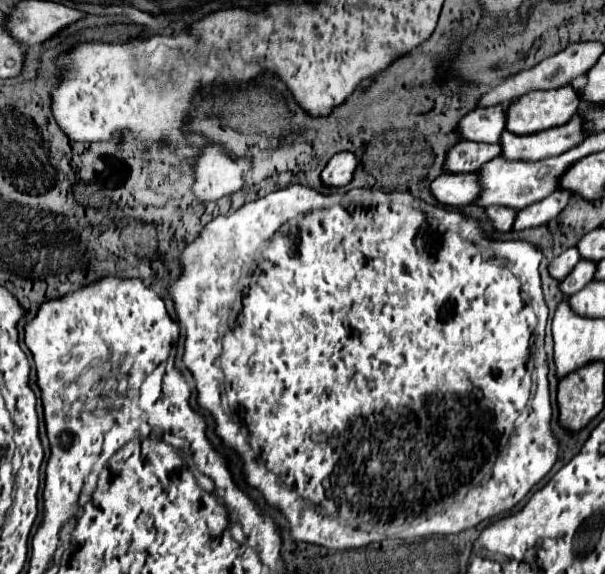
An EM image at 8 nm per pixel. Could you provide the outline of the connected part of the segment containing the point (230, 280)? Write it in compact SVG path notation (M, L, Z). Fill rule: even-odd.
M293 184L293 186L281 188L277 192L271 192L271 194L263 196L263 198L259 198L255 202L249 202L249 204L245 204L243 208L239 208L237 212L233 212L229 216L215 218L213 222L209 222L205 226L205 230L201 232L201 236L195 242L187 244L187 248L183 250L183 254L181 254L179 260L185 266L185 270L179 276L179 280L175 280L171 284L171 296L173 296L173 302L175 302L177 318L179 318L181 326L187 330L183 364L189 368L189 372L193 374L193 378L197 382L197 400L199 400L199 406L205 408L205 410L209 410L213 414L213 418L217 422L217 434L219 434L219 438L227 446L231 446L233 450L239 452L239 456L243 460L243 470L245 470L247 484L253 486L253 488L257 488L271 506L279 508L285 514L289 532L291 532L291 536L295 540L317 544L317 546L325 546L325 548L333 548L333 550L349 550L349 548L361 548L361 546L367 546L371 542L385 540L385 538L413 540L413 538L425 538L425 536L431 536L431 534L459 534L459 532L463 532L467 528L475 528L477 524L481 524L481 522L485 522L485 520L489 520L493 516L499 516L499 514L511 510L553 468L553 464L557 460L557 440L553 438L553 432L549 428L551 404L549 404L547 362L545 362L545 352L543 350L537 350L537 336L535 336L537 316L531 310L531 306L533 308L545 306L543 304L545 300L541 299L541 280L539 280L541 252L523 240L502 241L490 239L483 230L482 222L479 222L481 221L475 220L458 211L451 211L441 205L427 204L421 199L411 196L408 192L393 191L387 193L381 190L375 190L374 188L357 188L349 190L347 194L345 192L333 192L329 196L323 196L323 194L319 194L319 192L311 190L311 188ZM217 348L223 348L223 352L219 356L219 370L215 368L217 366ZM533 370L535 370L535 394L531 398L531 384L533 384L531 376L533 376ZM527 404L529 404L529 416L527 416L527 420L523 422L521 428L515 428L515 420L527 408Z

